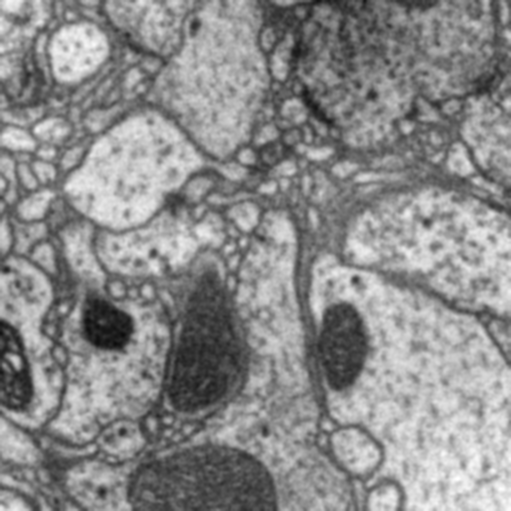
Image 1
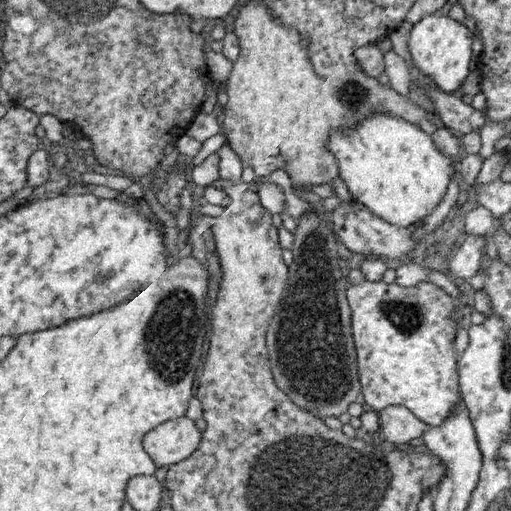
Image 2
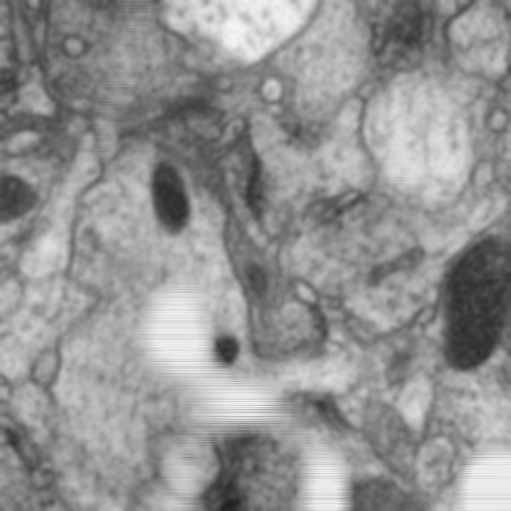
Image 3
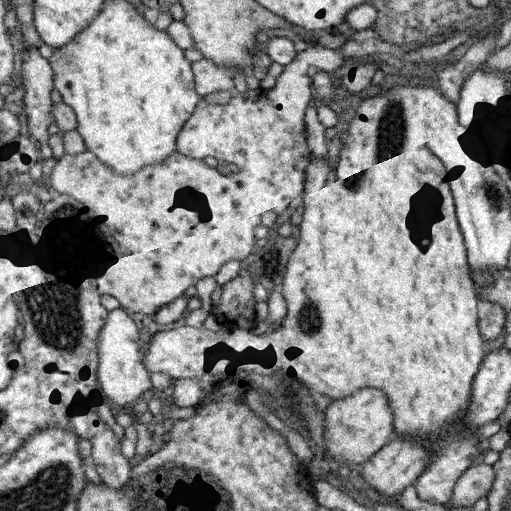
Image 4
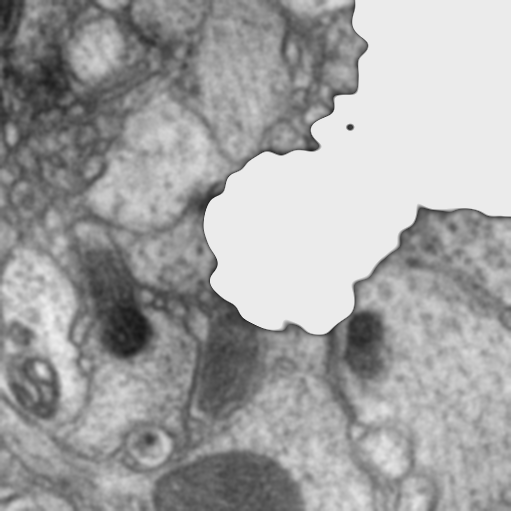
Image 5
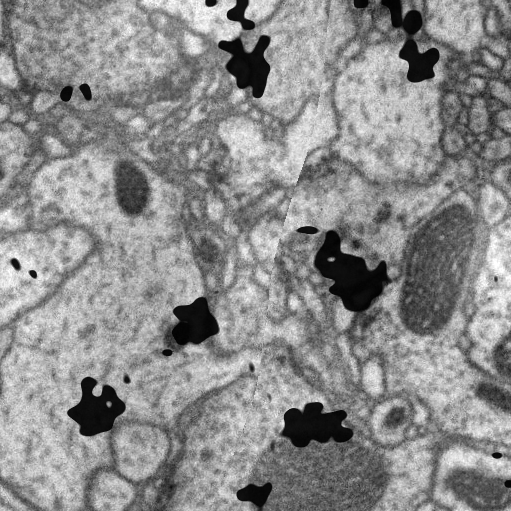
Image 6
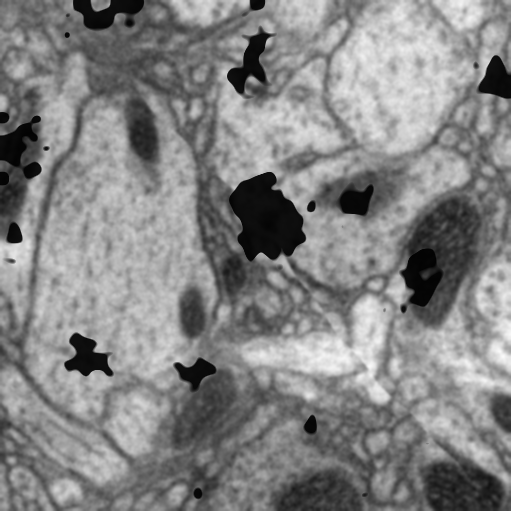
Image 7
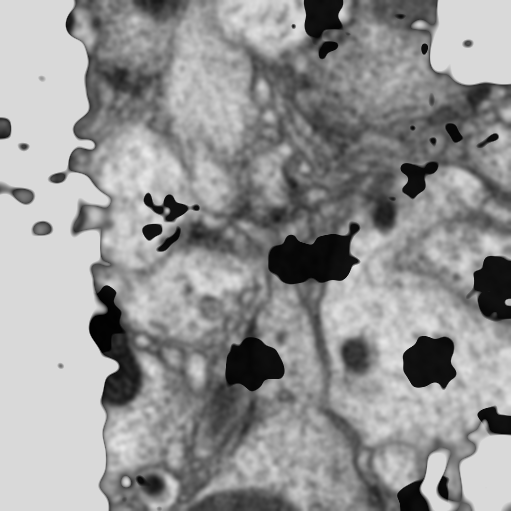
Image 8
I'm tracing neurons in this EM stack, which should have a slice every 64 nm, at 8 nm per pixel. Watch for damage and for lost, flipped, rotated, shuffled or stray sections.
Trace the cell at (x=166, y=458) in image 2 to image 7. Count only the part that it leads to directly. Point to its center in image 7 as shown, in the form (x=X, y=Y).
(x=134, y=416)

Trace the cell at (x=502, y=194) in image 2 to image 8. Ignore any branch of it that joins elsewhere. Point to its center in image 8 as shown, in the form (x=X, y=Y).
(x=139, y=198)

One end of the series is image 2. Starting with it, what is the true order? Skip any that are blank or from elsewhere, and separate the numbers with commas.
2, 1, 5, 8, 6, 3, 4, 7

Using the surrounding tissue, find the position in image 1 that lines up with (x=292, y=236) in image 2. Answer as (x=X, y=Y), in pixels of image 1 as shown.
(x=229, y=250)

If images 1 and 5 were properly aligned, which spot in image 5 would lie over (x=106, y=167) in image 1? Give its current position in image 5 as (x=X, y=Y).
(x=132, y=175)

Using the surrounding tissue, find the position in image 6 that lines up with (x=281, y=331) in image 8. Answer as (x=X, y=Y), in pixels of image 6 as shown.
(x=244, y=308)

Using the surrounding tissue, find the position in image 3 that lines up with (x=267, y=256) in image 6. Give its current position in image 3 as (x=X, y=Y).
(x=308, y=270)

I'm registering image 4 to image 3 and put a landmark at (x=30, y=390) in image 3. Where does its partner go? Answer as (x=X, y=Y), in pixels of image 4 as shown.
(x=506, y=353)

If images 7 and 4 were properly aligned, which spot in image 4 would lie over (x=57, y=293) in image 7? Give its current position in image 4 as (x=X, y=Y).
(x=444, y=290)

